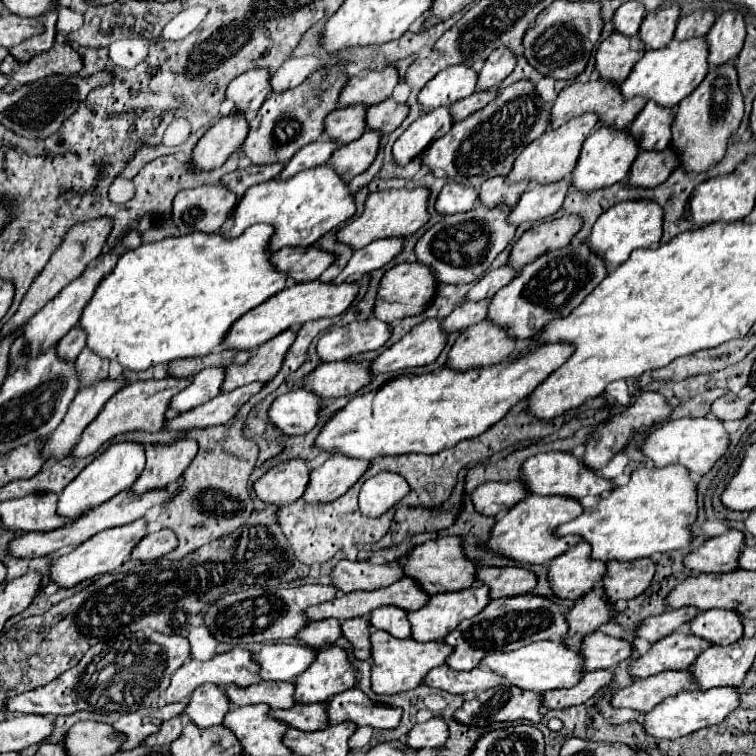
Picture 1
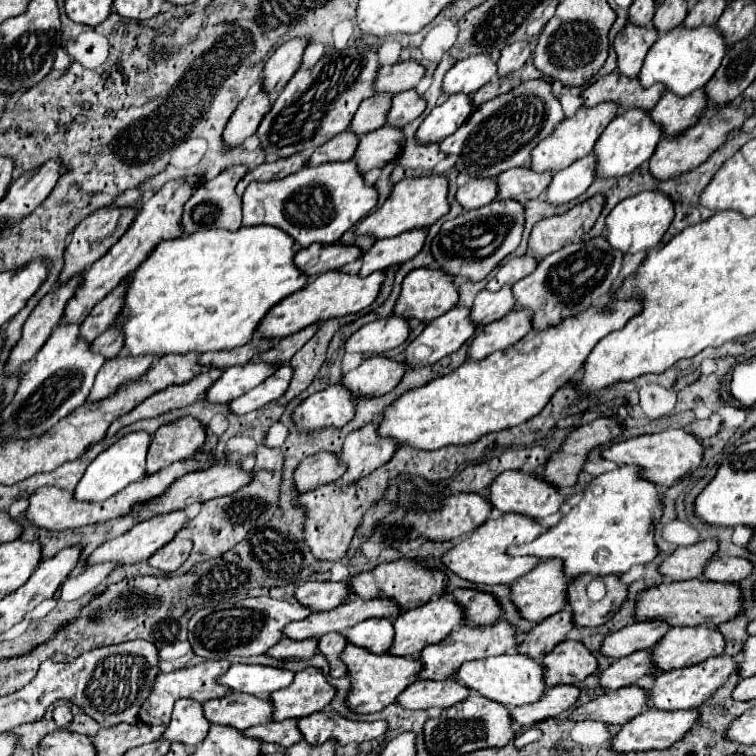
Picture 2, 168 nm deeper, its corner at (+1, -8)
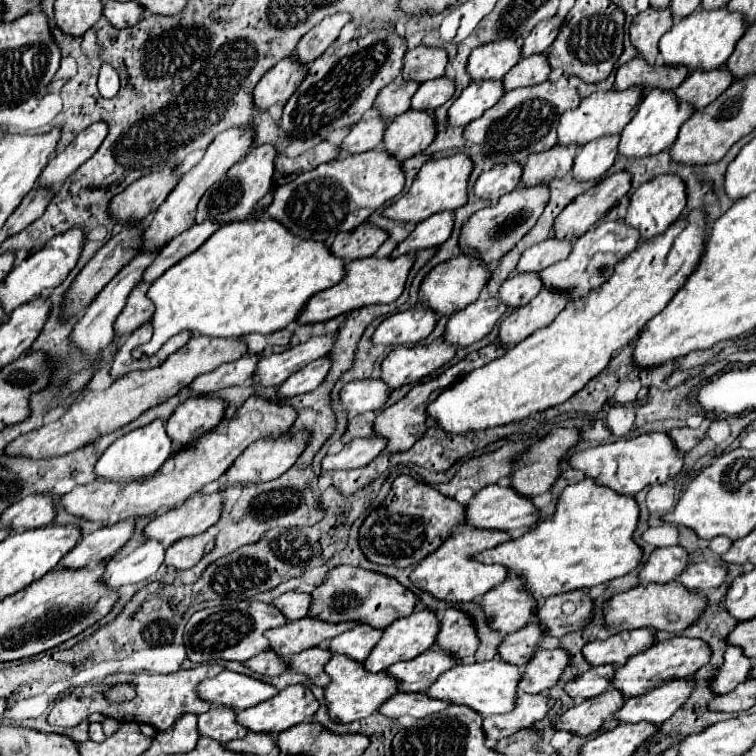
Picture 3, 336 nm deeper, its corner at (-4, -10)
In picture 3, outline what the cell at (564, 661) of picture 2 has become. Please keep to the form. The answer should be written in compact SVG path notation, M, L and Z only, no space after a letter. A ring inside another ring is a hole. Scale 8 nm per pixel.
M565 648L539 650L525 668L523 682L519 684L521 692L539 694L553 688L563 674L565 666L571 664L571 654Z

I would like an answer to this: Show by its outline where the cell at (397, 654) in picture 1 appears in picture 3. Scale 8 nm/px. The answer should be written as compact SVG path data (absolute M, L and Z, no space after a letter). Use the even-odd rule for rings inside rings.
M335 654L329 664L325 666L327 674L331 676L331 684L325 690L325 700L329 708L329 716L335 722L355 722L363 720L369 714L377 712L383 702L387 702L395 692L399 692L399 682L395 676L385 672L367 672L361 662L355 662L353 658L347 658L343 654Z

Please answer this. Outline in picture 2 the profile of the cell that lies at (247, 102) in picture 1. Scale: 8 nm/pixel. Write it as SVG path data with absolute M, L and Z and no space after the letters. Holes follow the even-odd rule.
M292 38L270 56L262 72L262 88L270 92L272 98L278 96L278 92L286 86L286 80L290 80L290 76L294 76L294 72L300 68L308 44L308 38Z

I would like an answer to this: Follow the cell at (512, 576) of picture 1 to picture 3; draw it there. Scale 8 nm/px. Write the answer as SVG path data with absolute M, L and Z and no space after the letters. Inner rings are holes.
M449 606L441 620L441 630L435 646L441 650L453 650L453 654L459 654L459 658L473 656L479 648L475 620L465 610Z

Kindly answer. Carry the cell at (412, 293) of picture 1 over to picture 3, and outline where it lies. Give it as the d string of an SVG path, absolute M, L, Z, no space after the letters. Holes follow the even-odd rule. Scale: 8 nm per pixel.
M455 256L443 264L437 264L421 282L419 286L419 302L425 306L425 308L431 308L435 310L435 314L439 316L451 316L455 312L459 312L461 308L465 308L469 302L475 302L489 278L491 270L481 264L479 260L475 258L469 258L469 256Z

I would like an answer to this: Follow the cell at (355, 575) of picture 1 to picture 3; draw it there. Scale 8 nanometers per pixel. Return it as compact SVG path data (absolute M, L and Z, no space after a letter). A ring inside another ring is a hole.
M285 592L281 594L273 604L279 606L279 610L283 610L283 614L287 614L289 620L299 620L299 618L305 618L309 614L309 608L311 608L311 594L305 594L305 592Z

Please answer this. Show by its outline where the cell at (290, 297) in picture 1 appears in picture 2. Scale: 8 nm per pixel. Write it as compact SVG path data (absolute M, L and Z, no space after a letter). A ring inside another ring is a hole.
M328 270L308 282L308 286L302 288L302 292L296 292L282 300L282 304L276 304L268 314L266 320L258 326L258 334L266 338L284 338L290 336L310 324L324 322L328 318L340 318L348 314L356 314L364 308L368 308L380 294L380 288L384 284L384 272L374 272L366 278L358 274L344 274L340 270Z

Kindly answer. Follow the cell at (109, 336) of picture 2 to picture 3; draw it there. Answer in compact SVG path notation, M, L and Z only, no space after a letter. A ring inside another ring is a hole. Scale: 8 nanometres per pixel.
M139 284L133 288L133 292L129 294L127 298L127 304L123 308L123 312L117 316L113 328L115 328L115 334L119 338L123 336L129 336L131 332L135 332L139 326L143 326L145 322L151 320L151 314L155 310L153 302L145 296L147 294L147 286L149 284Z

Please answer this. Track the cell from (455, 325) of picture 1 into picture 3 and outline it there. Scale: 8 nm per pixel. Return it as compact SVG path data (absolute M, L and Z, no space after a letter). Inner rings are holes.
M517 274L507 278L499 292L497 298L511 310L521 308L523 304L531 302L539 292L541 292L543 284L539 282L539 274Z

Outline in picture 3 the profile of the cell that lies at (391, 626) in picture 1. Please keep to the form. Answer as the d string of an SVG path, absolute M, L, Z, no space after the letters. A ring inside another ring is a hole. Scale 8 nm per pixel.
M361 624L361 626L355 626L353 630L347 630L335 636L327 646L333 654L347 654L353 660L365 662L381 636L383 636L383 630L377 630L369 624Z

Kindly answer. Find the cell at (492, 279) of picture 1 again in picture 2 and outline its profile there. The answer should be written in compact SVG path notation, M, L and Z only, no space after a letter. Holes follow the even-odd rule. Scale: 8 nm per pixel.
M516 256L516 258L510 258L498 272L496 276L488 282L488 290L494 292L494 290L500 290L504 284L514 284L522 278L526 278L530 272L534 272L534 268L538 266L538 260L534 256Z

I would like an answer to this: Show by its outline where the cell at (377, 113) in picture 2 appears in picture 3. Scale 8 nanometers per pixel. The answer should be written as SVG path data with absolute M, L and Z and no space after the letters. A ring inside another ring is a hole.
M391 82L385 86L373 102L373 110L385 120L393 120L399 114L407 112L411 106L411 96L419 88L417 82Z

